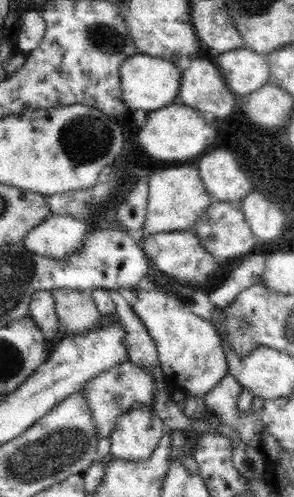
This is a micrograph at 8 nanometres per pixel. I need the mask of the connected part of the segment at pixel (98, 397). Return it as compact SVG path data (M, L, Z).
M128 359L109 371L102 372L100 376L90 380L85 388L82 389L99 432L98 462L106 460L106 457L111 454L111 436L117 427L118 419L133 408L138 408L145 404L148 406L155 404L157 393L155 386L157 386L155 376L148 369Z

